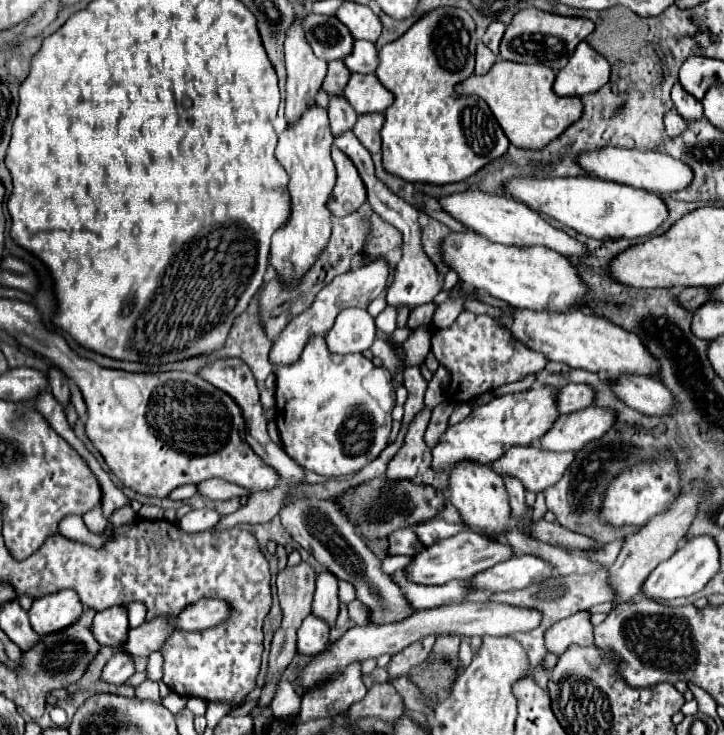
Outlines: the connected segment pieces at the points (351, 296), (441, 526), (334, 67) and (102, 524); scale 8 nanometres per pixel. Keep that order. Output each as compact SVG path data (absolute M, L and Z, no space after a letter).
M379 256L377 260L357 268L357 270L349 270L345 272L345 276L337 276L337 280L331 280L319 294L317 294L317 300L311 304L311 308L307 308L301 316L297 316L297 320L291 320L285 330L281 332L281 336L273 342L273 348L269 352L269 360L277 366L277 364L293 364L305 342L309 340L309 336L313 334L327 334L339 314L339 310L343 308L367 308L367 304L371 300L375 300L381 292L385 292L387 288L387 278L389 278L389 266L387 266L387 260L385 256Z
M437 518L437 520L429 520L425 524L419 524L415 526L415 532L419 536L419 540L429 546L429 544L435 544L437 540L443 540L443 538L451 538L463 530L469 530L467 524L459 522L459 524L449 524L445 522L443 518Z
M333 60L329 62L329 72L327 72L327 78L323 82L323 88L325 92L333 92L333 94L339 94L339 90L345 88L345 84L349 82L349 76L351 72L345 68L343 60Z
M95 508L93 512L87 512L87 514L83 516L83 522L85 522L85 526L87 526L91 532L103 532L103 530L109 526L109 522L103 518L103 514L101 514L99 508Z

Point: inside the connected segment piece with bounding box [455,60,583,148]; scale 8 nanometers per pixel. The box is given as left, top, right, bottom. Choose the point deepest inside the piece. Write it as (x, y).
(521, 97)

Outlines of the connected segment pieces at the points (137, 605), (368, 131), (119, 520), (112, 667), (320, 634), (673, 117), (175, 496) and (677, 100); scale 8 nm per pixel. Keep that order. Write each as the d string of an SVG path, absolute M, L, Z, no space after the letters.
M127 602L127 612L131 616L131 626L139 626L143 620L145 620L145 614L147 614L147 608L143 602Z
M361 114L357 118L357 124L353 128L355 136L359 138L359 142L371 152L381 152L381 136L379 136L379 130L383 126L383 120L385 116L383 114Z
M124 506L123 508L116 510L109 518L109 522L114 527L121 527L128 525L136 519L136 513L131 506Z
M115 652L113 658L107 662L103 668L101 678L111 684L121 684L127 682L135 674L135 664L131 656L125 656L125 652Z
M309 614L301 628L297 630L297 650L301 654L319 654L329 646L329 624L319 620L319 616Z
M671 110L669 114L665 114L665 134L669 138L679 136L681 132L685 132L685 128L687 128L687 122L681 116L677 116L675 110Z
M189 484L189 486L175 488L175 490L169 494L169 498L171 498L171 500L189 500L195 492L197 492L197 486L195 486L195 484Z
M675 84L671 90L671 98L675 104L675 110L685 118L685 120L701 120L703 118L703 106L697 98L689 96L681 84Z

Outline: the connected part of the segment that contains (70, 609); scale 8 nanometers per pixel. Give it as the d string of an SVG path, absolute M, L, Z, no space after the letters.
M61 590L53 596L43 596L41 600L33 600L29 614L31 626L37 634L51 634L71 626L79 614L83 612L83 604L73 590Z

